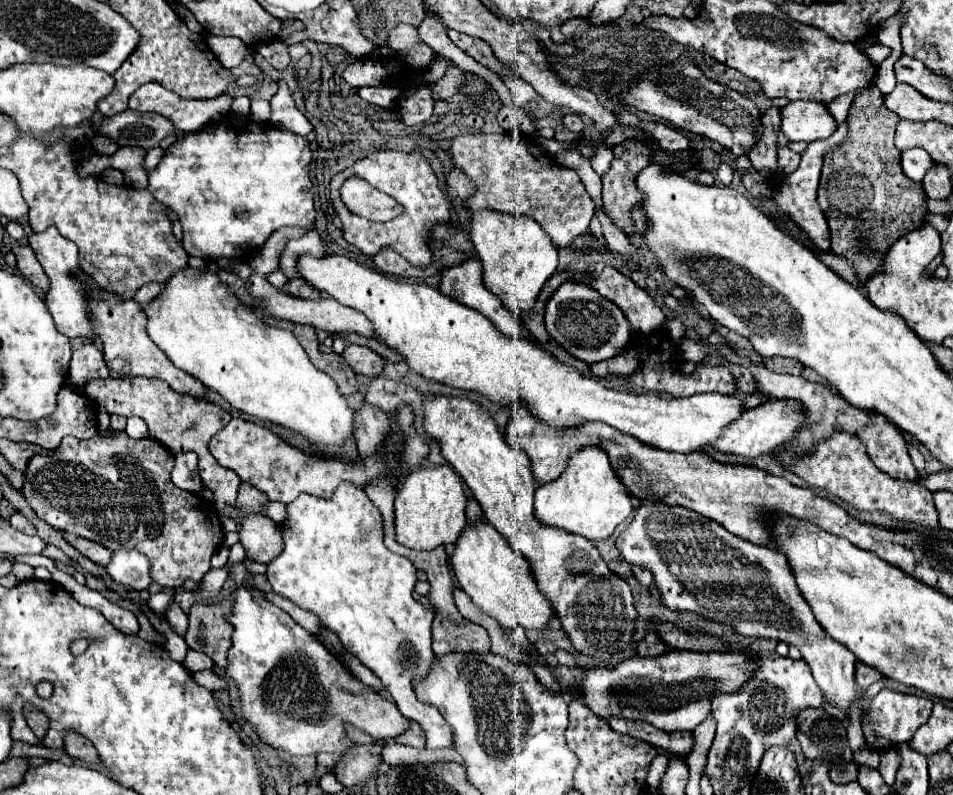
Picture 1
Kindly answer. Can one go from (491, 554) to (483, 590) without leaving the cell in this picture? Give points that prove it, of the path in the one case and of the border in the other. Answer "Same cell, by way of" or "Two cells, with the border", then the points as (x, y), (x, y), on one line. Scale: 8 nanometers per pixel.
Same cell, by way of (486, 571)

